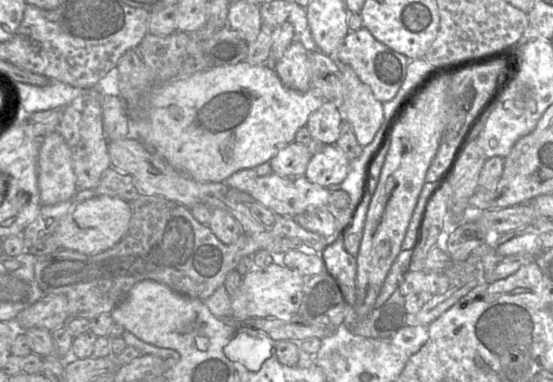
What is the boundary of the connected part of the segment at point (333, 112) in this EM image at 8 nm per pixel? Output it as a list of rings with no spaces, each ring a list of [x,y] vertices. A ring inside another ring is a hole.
[[[325,101],[309,116],[305,127],[313,140],[320,141],[326,146],[336,143],[343,121],[338,106],[334,102]]]

